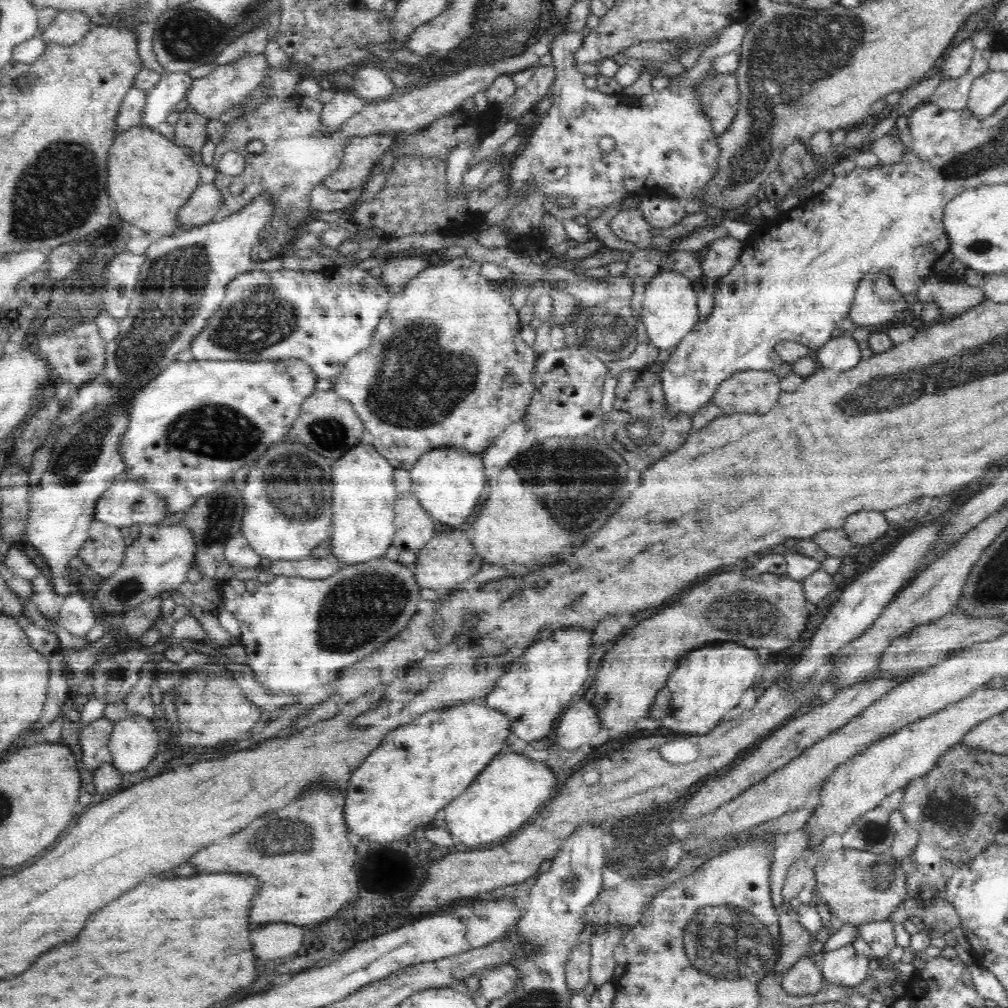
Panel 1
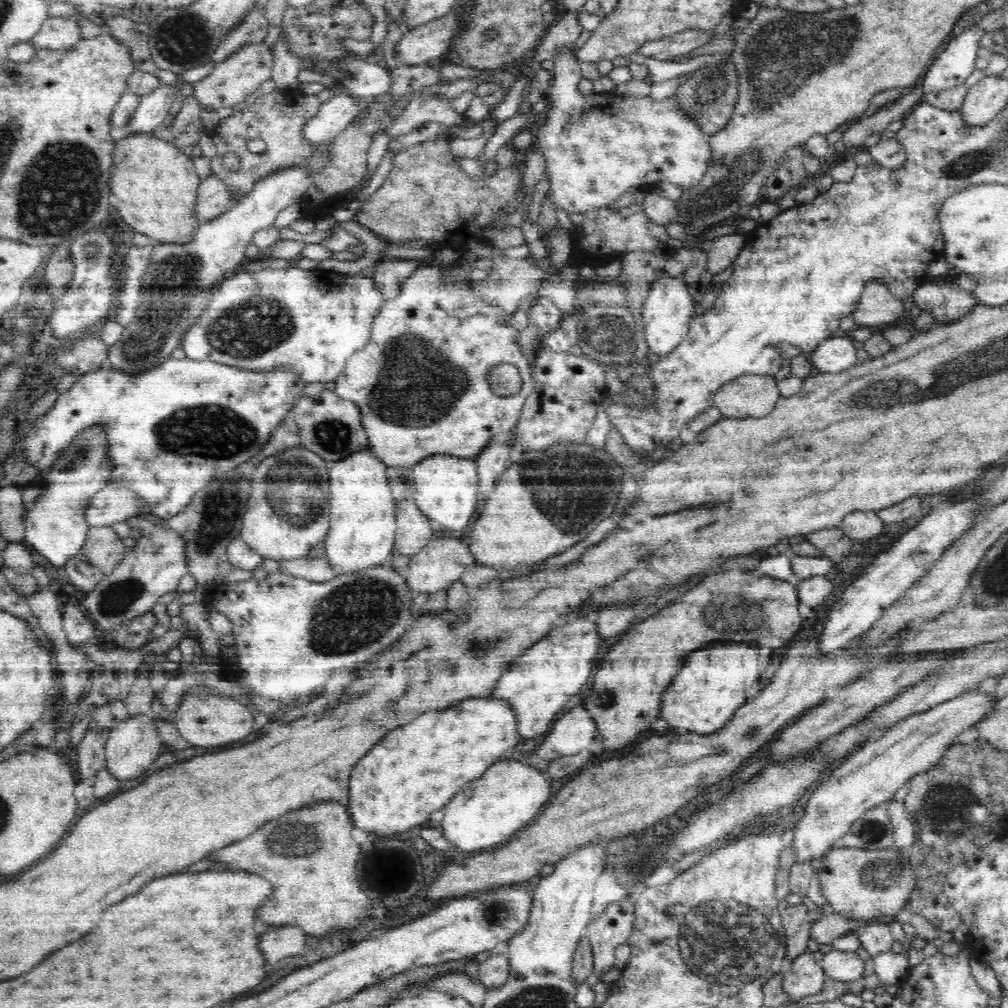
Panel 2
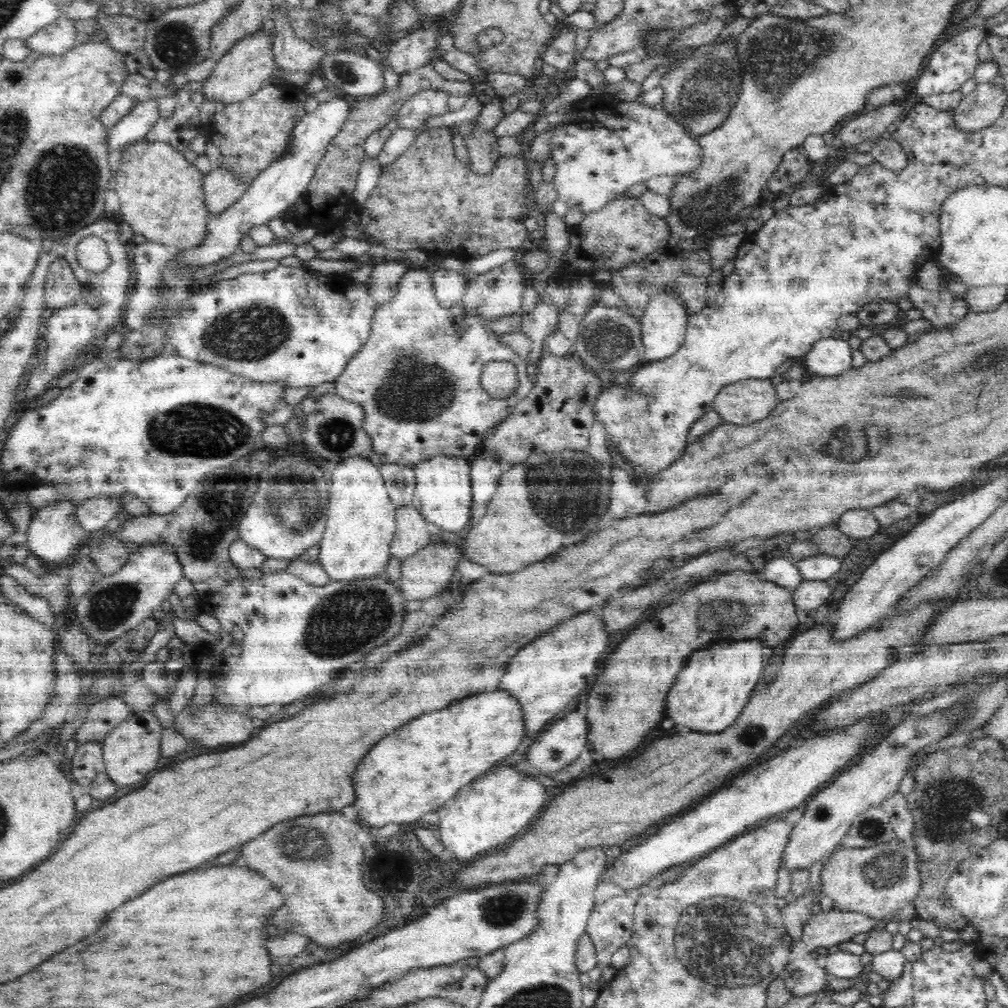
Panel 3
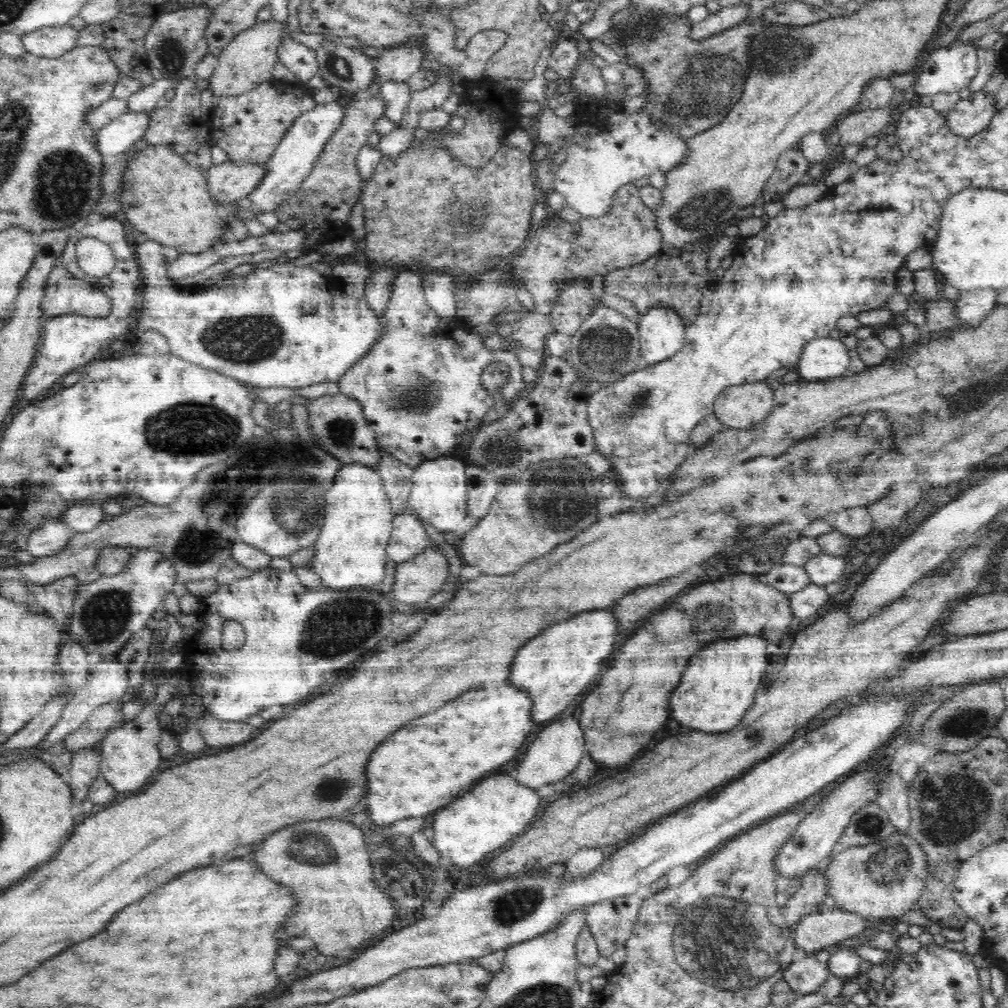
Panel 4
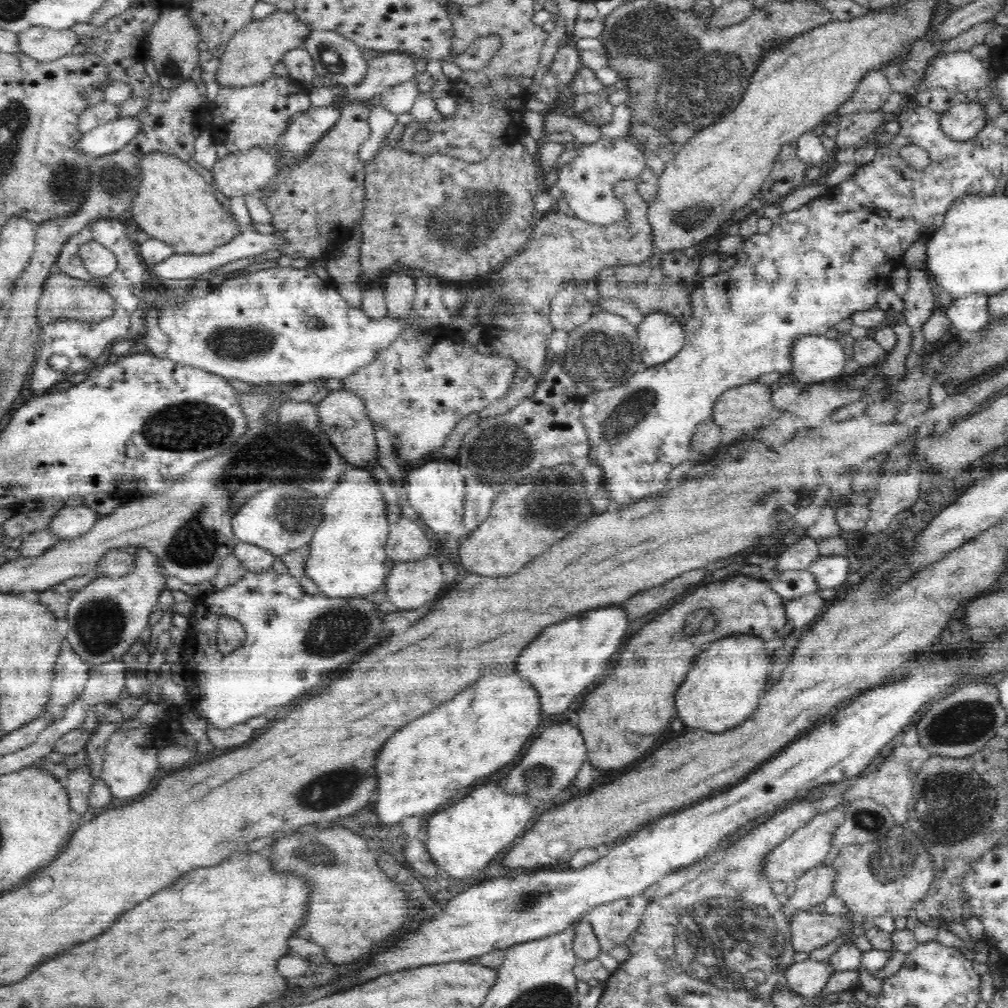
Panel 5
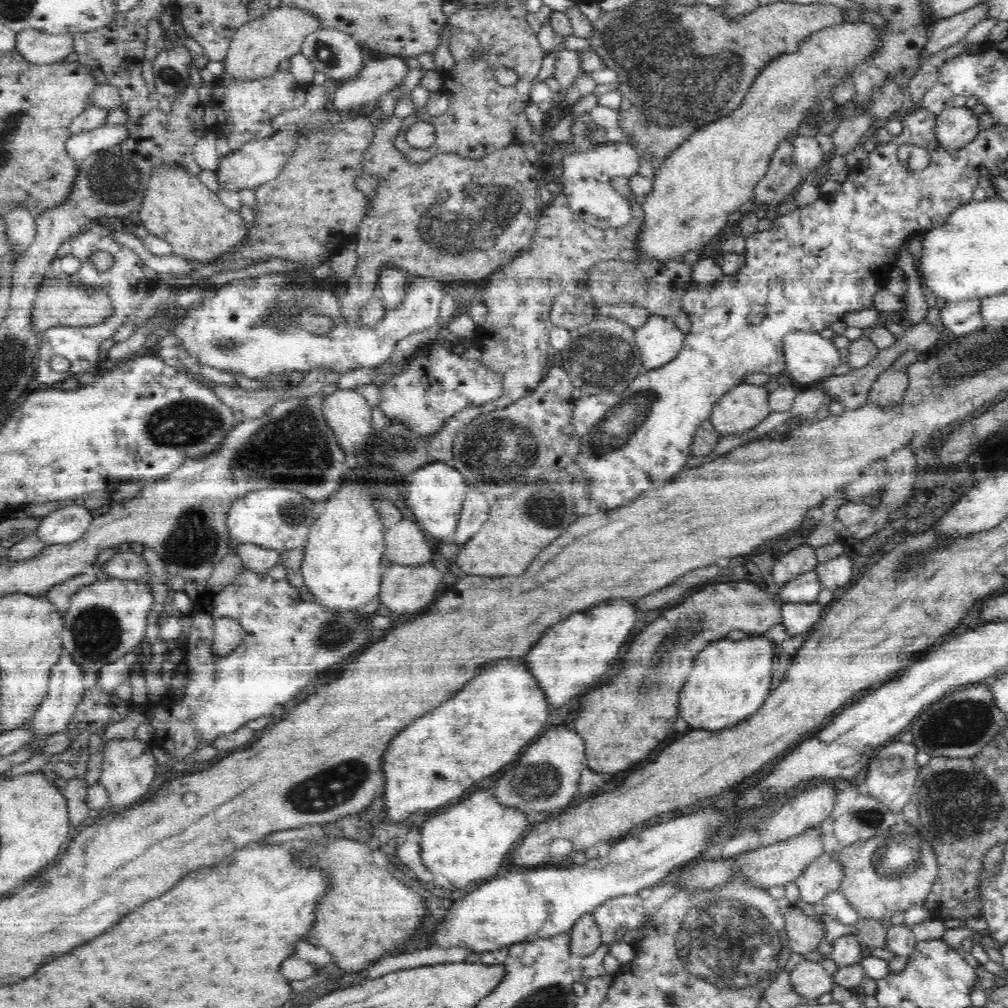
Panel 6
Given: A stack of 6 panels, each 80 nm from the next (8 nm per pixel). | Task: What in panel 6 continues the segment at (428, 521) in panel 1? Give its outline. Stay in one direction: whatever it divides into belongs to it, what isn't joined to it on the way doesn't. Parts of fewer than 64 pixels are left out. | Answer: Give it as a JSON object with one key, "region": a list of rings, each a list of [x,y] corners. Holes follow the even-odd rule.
{"region":[[[404,518],[387,528],[384,535],[384,555],[391,564],[426,564],[433,559],[434,550],[426,542],[425,532],[420,525]]]}

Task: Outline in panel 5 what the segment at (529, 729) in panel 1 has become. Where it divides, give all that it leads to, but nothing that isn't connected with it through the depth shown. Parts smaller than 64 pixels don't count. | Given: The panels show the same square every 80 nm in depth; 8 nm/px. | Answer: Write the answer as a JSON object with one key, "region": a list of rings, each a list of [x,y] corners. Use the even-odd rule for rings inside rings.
{"region":[[[598,608],[578,612],[576,616],[548,626],[520,656],[516,668],[540,694],[542,716],[564,712],[578,694],[592,688],[598,678],[606,676],[606,662],[618,652],[622,638],[628,630],[628,616],[624,608]]]}

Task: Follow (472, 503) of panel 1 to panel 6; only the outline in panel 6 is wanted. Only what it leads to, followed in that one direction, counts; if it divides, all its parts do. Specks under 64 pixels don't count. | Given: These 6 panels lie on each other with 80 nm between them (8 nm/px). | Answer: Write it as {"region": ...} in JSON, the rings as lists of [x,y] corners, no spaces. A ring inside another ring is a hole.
{"region":[[[432,462],[416,469],[402,485],[402,495],[415,516],[415,522],[432,538],[443,539],[454,534],[464,506],[469,484],[464,482],[451,463]]]}

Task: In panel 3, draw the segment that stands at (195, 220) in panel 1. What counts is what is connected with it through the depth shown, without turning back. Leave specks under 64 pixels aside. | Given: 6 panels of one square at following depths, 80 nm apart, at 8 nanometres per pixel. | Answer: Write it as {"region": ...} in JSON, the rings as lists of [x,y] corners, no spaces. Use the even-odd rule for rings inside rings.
{"region":[[[224,167],[212,168],[203,175],[204,203],[212,216],[219,215],[234,204],[250,188],[250,181],[234,177],[232,171]]]}

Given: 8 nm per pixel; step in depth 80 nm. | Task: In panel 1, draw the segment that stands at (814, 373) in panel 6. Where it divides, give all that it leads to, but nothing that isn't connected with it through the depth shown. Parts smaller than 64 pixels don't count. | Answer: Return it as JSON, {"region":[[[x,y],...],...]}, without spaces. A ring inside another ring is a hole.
{"region":[[[849,334],[840,338],[831,338],[814,351],[813,357],[819,368],[845,371],[854,368],[862,360],[858,343]]]}

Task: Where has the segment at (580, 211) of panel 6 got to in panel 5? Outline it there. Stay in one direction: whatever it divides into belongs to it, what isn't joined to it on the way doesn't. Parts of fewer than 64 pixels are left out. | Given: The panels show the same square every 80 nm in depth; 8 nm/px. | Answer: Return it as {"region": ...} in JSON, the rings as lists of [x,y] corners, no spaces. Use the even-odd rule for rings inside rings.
{"region":[[[624,137],[600,138],[596,142],[577,147],[577,156],[564,164],[557,174],[556,186],[575,216],[590,224],[610,225],[624,220],[628,211],[616,195],[616,184],[637,179],[646,168],[644,151]]]}

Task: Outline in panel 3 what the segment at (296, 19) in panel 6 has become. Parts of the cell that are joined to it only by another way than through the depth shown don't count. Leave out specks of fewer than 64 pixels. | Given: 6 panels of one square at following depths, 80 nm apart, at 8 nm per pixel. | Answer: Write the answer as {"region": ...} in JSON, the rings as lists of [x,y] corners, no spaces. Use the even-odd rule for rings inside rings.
{"region":[[[256,31],[254,34],[243,36],[227,53],[217,60],[212,75],[203,82],[201,92],[209,103],[223,104],[240,102],[254,94],[266,84],[266,80],[273,76],[277,68],[272,50],[272,34],[265,31]]]}

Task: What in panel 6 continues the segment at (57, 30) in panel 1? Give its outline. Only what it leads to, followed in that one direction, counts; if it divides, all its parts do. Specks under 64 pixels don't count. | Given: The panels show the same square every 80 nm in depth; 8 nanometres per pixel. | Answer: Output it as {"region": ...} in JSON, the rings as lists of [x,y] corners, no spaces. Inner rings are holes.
{"region":[[[26,29],[17,33],[15,49],[28,62],[48,65],[63,61],[73,51],[72,34],[48,34],[43,30]]]}

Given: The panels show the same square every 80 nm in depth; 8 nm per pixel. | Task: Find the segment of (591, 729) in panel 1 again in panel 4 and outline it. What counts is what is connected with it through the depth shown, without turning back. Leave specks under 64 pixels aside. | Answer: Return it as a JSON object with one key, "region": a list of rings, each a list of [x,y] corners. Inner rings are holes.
{"region":[[[566,718],[558,724],[552,724],[548,728],[544,728],[538,738],[532,742],[532,746],[528,748],[524,760],[518,764],[516,768],[516,782],[520,786],[530,787],[536,793],[543,786],[548,784],[556,784],[558,781],[564,781],[580,763],[580,758],[584,755],[584,737],[583,730],[576,722],[575,718]]]}

